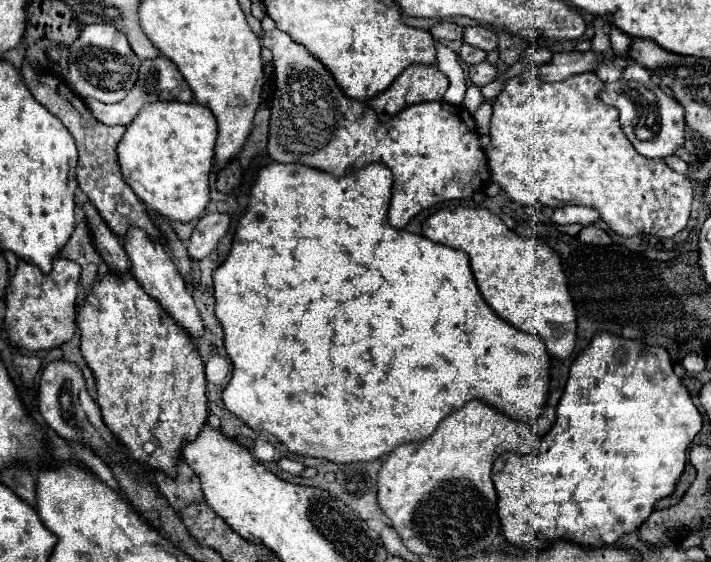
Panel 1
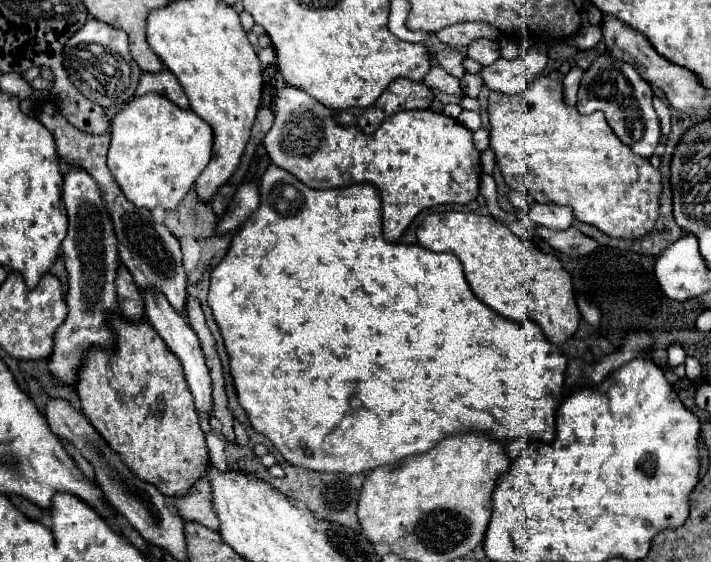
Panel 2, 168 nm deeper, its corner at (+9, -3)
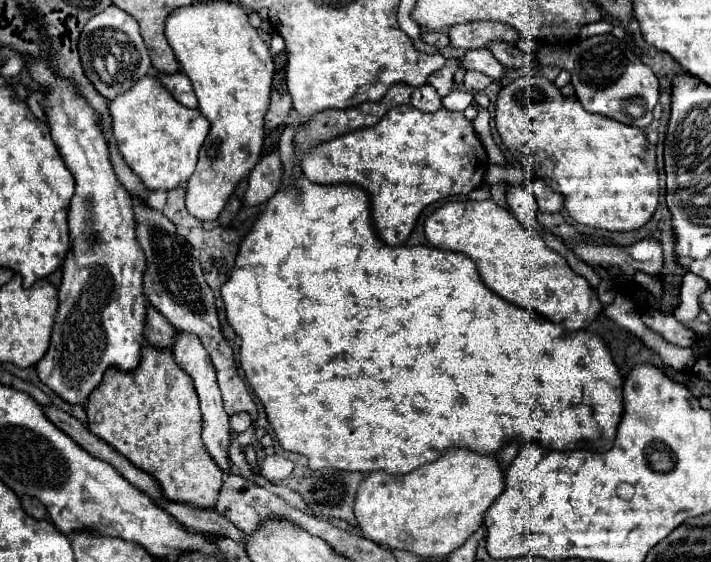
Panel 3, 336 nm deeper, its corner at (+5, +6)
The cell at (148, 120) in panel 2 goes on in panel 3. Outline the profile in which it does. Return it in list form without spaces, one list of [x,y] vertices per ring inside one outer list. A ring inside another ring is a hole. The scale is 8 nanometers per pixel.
[[[146,75],[132,89],[116,95],[108,105],[112,133],[128,167],[142,179],[150,191],[170,191],[184,183],[198,159],[198,151],[208,135],[208,119],[198,109],[180,105],[156,75]]]

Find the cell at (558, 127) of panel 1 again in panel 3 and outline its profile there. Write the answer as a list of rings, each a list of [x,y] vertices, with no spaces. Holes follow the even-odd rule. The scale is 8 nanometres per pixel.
[[[520,77],[500,89],[496,129],[514,159],[566,197],[564,207],[576,223],[602,231],[636,231],[654,215],[658,207],[656,147],[648,143],[642,129],[584,111],[576,97],[564,97],[560,89],[544,77]]]

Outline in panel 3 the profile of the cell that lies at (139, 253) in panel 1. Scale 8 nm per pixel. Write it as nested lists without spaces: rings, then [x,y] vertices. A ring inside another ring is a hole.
[[[178,335],[176,343],[174,343],[174,359],[176,363],[192,377],[196,393],[200,397],[200,409],[202,409],[202,441],[204,447],[208,451],[208,455],[214,459],[214,463],[222,469],[222,473],[230,473],[230,459],[228,459],[228,447],[230,447],[230,423],[228,423],[228,415],[222,407],[222,397],[220,397],[220,389],[216,383],[216,373],[212,367],[212,361],[208,359],[208,353],[204,351],[200,339],[196,339],[196,335]]]

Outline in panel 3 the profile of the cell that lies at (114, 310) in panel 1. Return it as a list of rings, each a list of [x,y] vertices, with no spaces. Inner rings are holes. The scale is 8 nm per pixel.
[[[144,345],[136,371],[122,373],[108,369],[86,403],[86,415],[90,433],[152,475],[160,483],[164,499],[198,509],[214,509],[222,487],[222,471],[206,453],[200,439],[202,417],[194,383],[170,351]]]

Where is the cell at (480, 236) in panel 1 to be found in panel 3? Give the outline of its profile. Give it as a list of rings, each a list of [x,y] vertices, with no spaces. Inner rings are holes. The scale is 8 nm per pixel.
[[[492,199],[450,201],[426,219],[424,231],[432,247],[460,251],[476,261],[482,281],[496,295],[532,309],[568,331],[582,329],[602,311],[592,285],[572,271],[560,253],[546,245],[542,233],[524,227],[508,209],[496,205]]]

